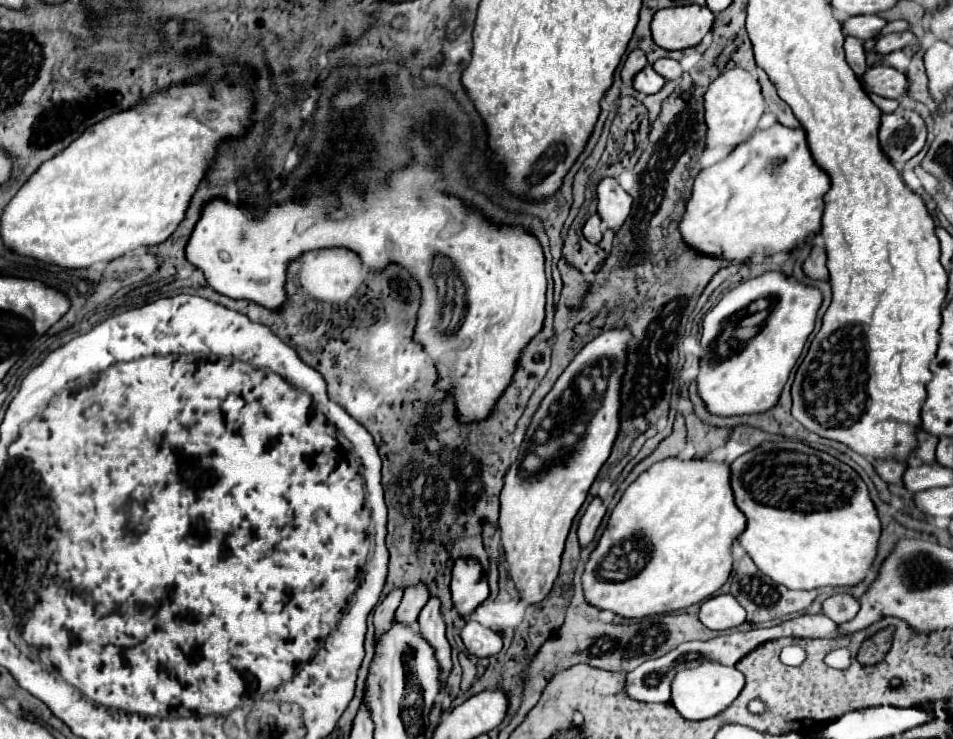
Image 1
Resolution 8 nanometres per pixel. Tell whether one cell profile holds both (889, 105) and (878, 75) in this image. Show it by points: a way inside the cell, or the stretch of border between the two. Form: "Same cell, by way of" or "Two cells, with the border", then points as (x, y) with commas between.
Two cells, with the border (867, 92), (874, 92), (875, 94), (882, 96), (883, 98), (900, 100)

